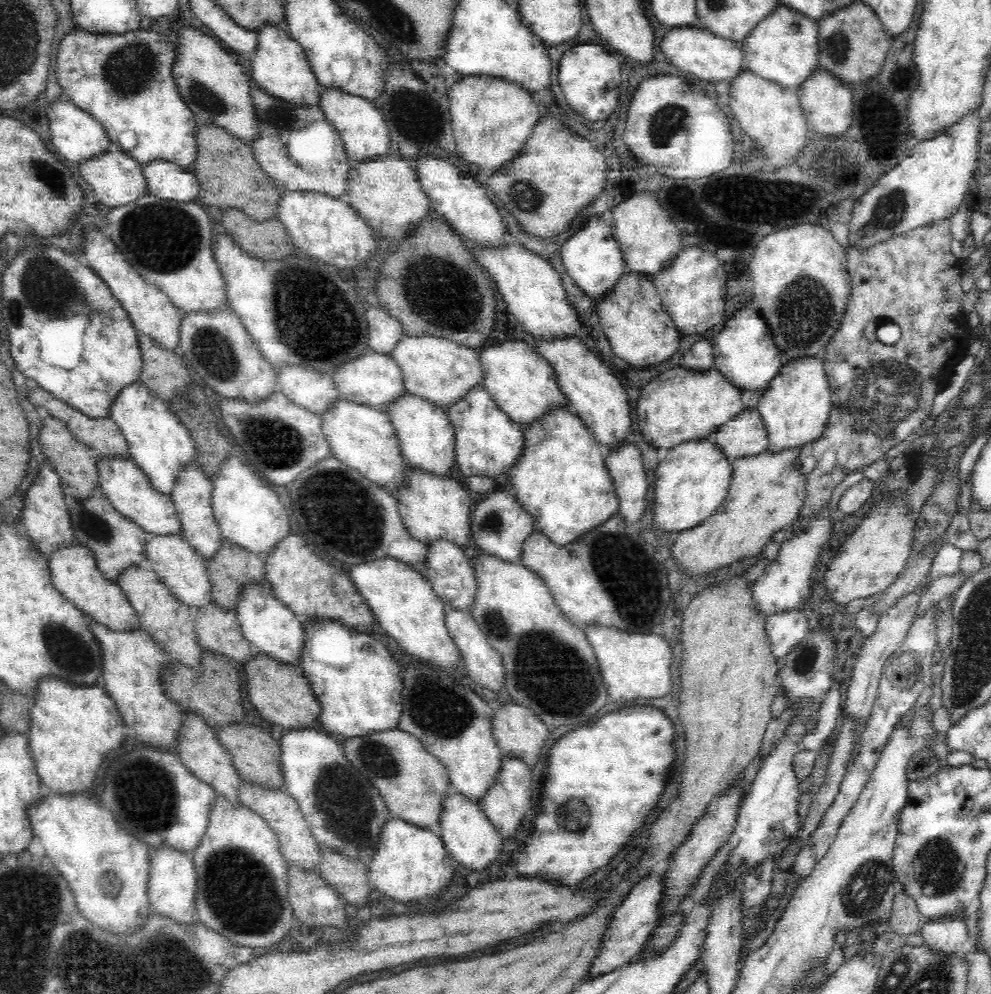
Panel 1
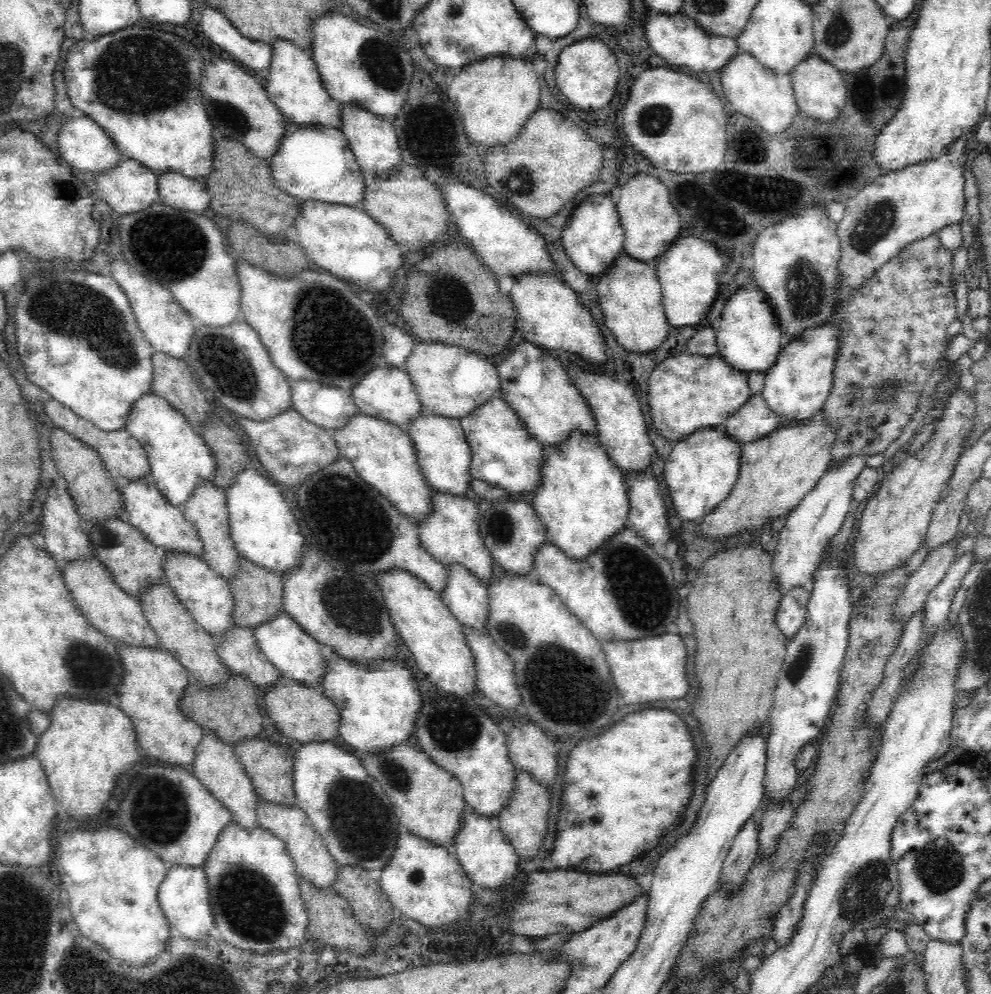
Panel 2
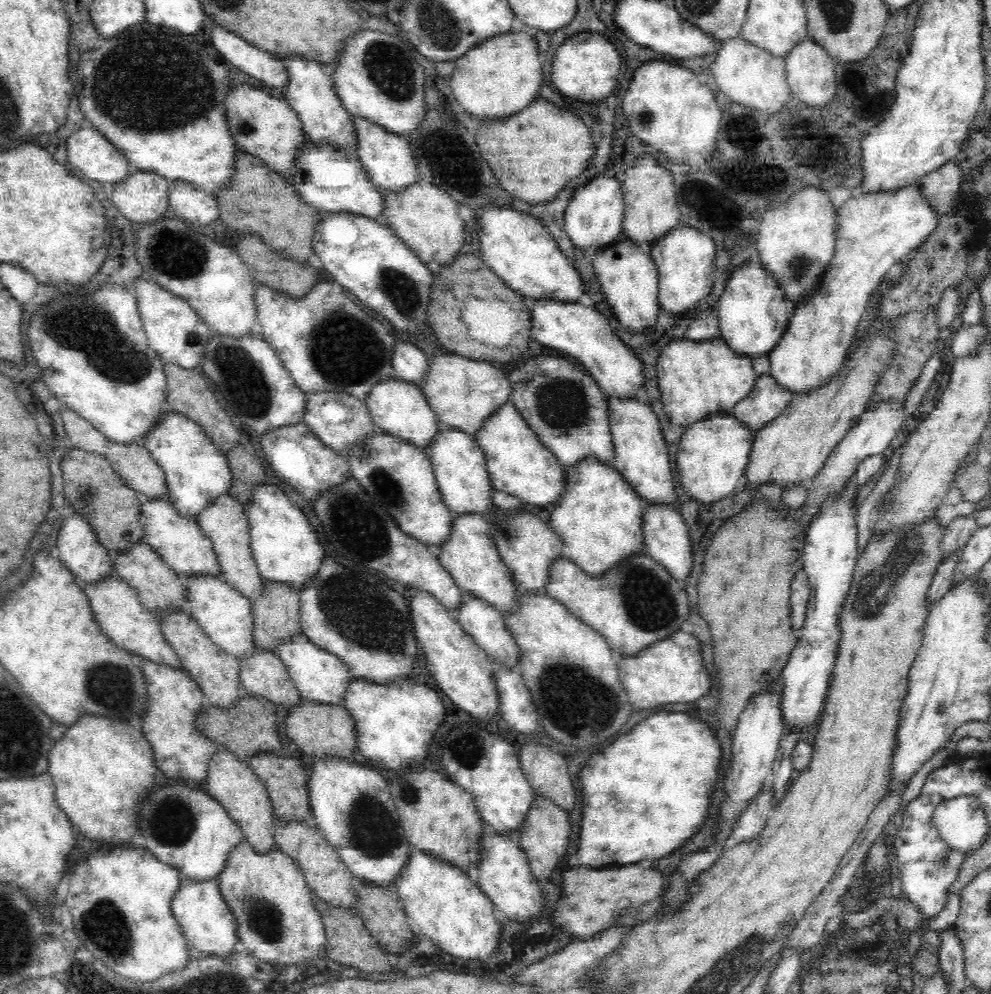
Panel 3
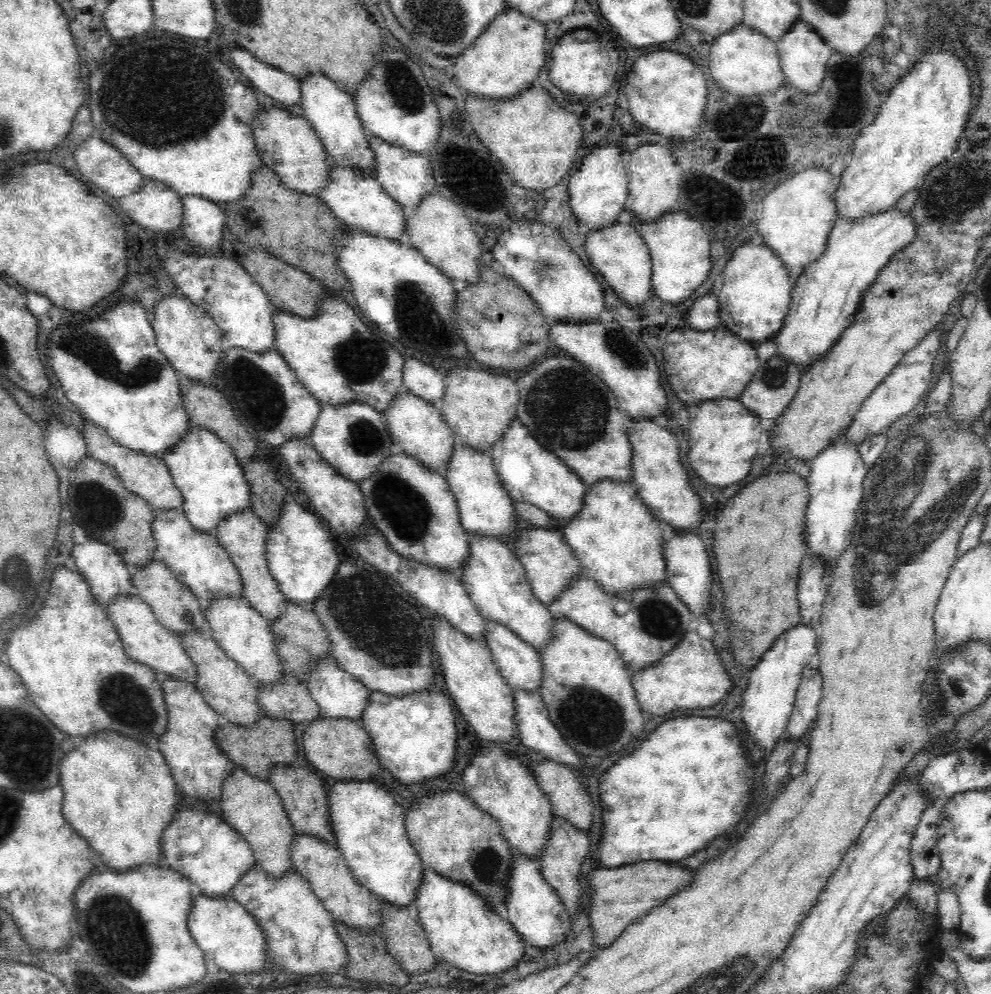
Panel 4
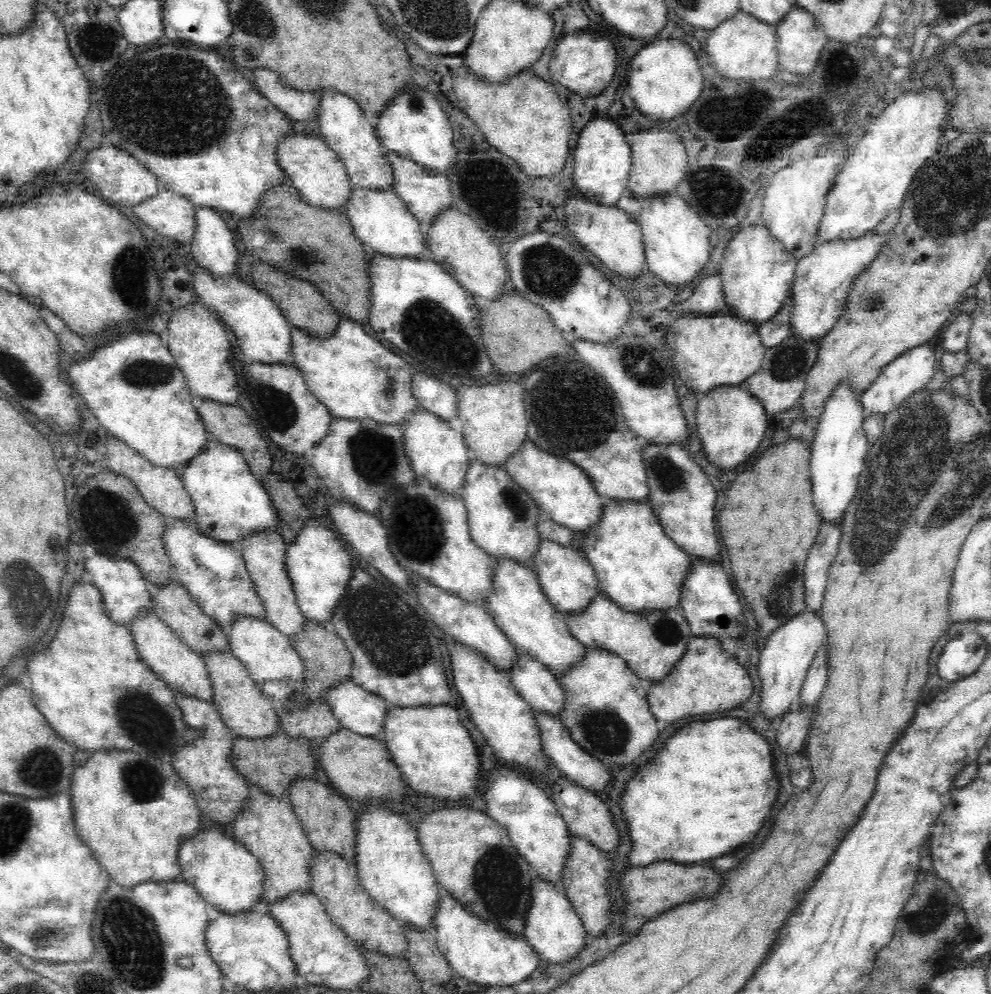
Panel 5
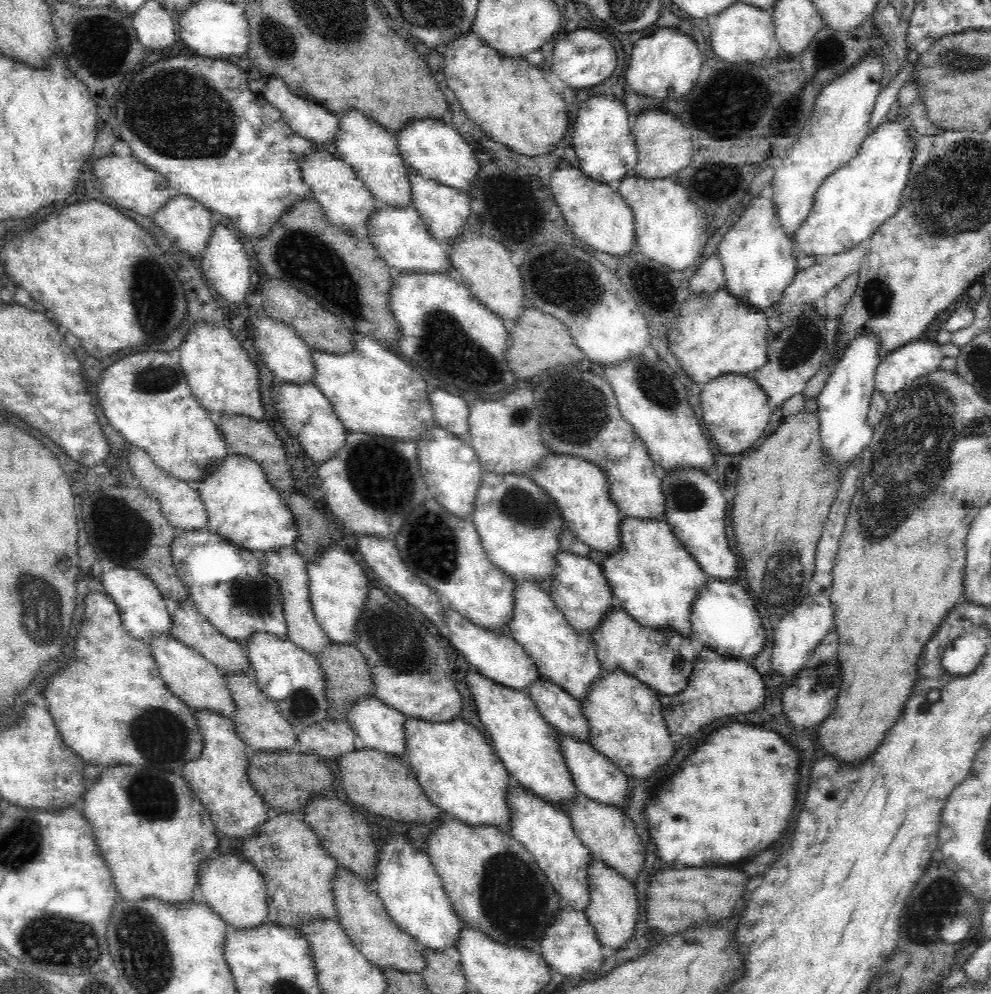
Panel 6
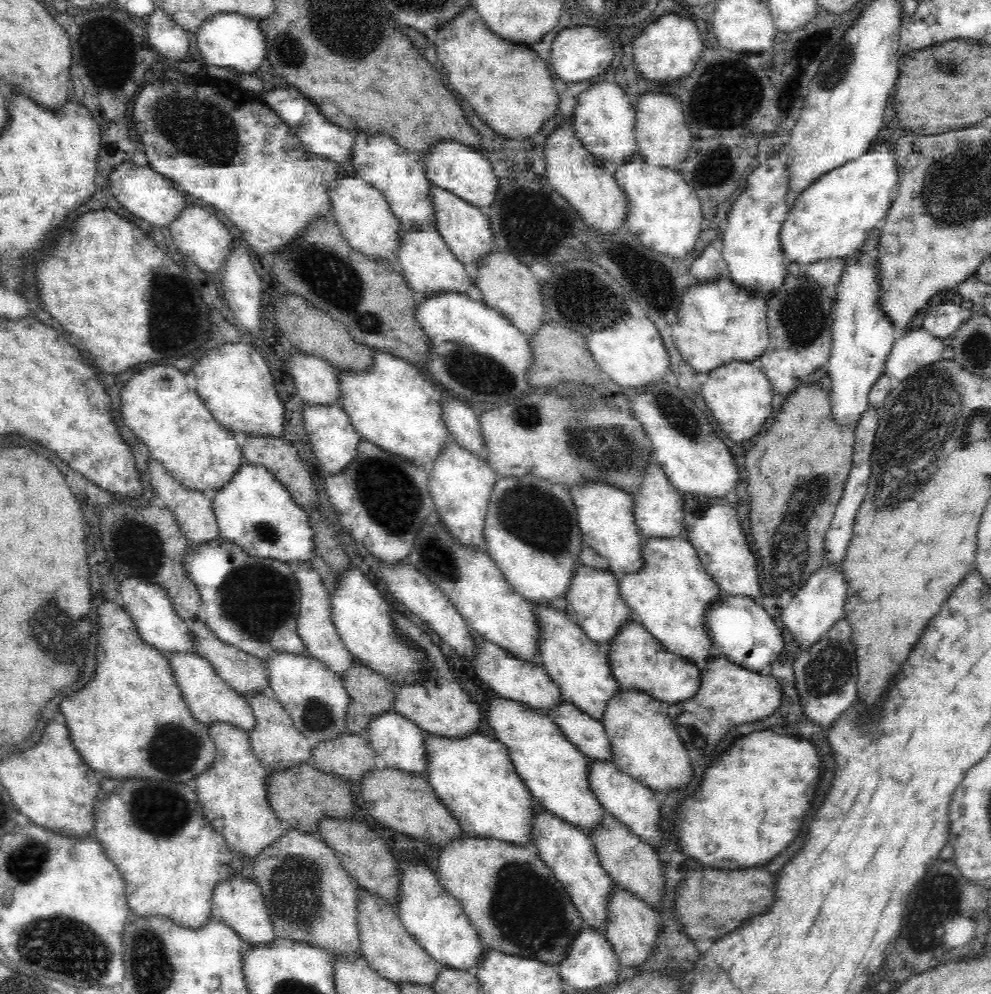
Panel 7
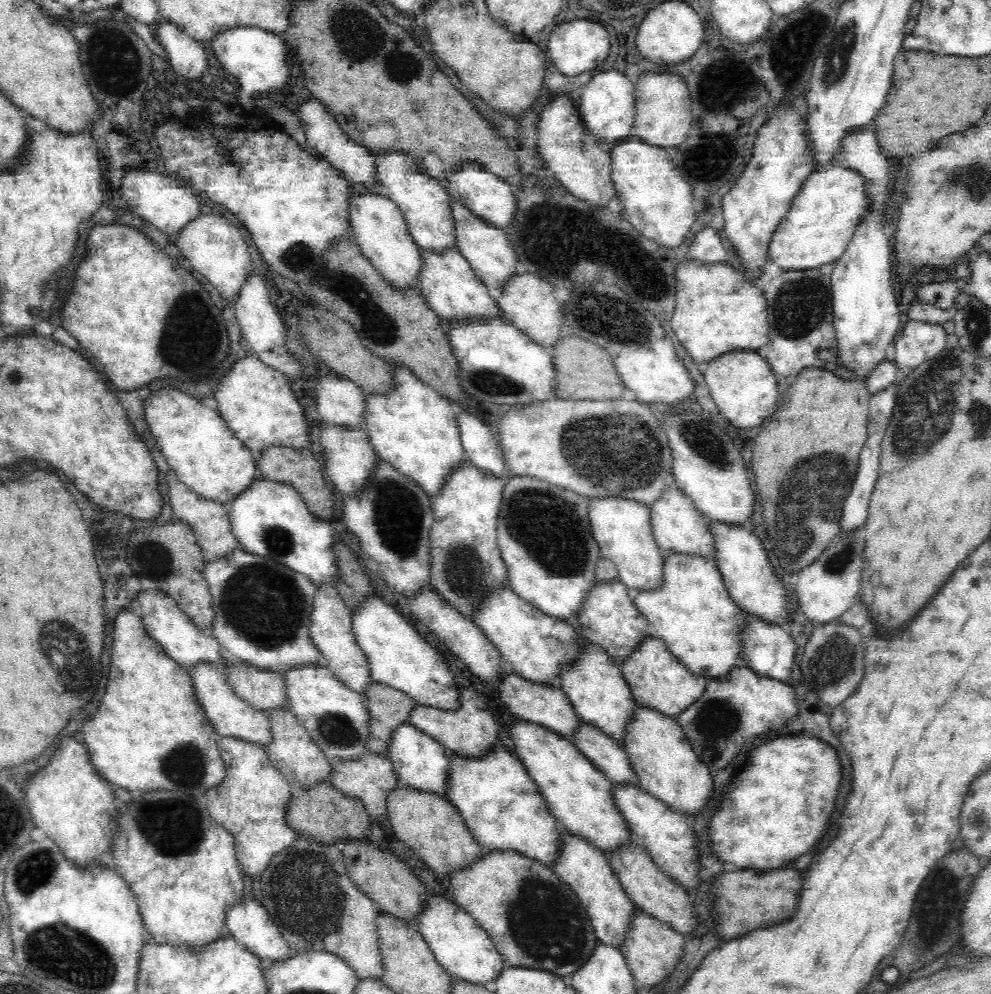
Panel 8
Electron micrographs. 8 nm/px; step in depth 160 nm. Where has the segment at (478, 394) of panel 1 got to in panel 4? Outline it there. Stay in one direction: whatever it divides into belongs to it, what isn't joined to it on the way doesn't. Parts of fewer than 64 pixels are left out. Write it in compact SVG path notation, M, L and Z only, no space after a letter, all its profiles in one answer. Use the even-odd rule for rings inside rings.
M512 417L508 421L501 435L491 444L490 453L497 479L512 501L533 504L556 519L569 519L582 506L586 486L579 476L574 474L574 471L568 468L560 457L545 449L518 417Z

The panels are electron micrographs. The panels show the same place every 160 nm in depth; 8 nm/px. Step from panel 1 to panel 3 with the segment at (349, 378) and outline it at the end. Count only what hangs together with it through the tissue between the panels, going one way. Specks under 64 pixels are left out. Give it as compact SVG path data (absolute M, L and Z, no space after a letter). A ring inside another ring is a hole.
M396 376L386 377L377 383L372 386L372 390L368 391L363 403L378 431L392 433L426 450L429 440L438 432L441 425L419 386L396 378Z

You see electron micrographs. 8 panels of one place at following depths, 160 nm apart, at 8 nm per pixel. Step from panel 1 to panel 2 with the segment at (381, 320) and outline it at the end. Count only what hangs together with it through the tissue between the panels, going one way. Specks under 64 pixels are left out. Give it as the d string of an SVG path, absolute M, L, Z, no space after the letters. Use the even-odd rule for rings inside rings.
M384 324L382 332L386 336L386 340L382 342L382 358L385 364L404 368L405 356L408 356L415 343L412 336L394 324Z

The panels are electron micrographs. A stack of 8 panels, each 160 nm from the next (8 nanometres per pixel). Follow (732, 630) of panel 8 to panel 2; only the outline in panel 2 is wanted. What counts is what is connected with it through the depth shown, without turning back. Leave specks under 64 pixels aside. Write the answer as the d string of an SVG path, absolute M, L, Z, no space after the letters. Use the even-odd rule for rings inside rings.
M572 429L563 441L544 448L539 483L531 493L532 510L545 526L545 542L555 544L577 560L598 550L608 537L628 525L623 473L610 460L599 440L582 429Z

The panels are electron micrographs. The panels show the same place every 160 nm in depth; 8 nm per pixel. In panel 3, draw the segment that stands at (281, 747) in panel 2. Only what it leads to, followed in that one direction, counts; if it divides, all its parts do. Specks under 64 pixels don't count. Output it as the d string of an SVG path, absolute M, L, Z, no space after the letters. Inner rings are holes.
M260 751L248 758L246 763L264 785L269 803L272 805L273 814L276 818L311 823L312 814L309 811L307 784L305 784L307 774L304 770L303 758L300 755L288 758L276 755L276 752Z

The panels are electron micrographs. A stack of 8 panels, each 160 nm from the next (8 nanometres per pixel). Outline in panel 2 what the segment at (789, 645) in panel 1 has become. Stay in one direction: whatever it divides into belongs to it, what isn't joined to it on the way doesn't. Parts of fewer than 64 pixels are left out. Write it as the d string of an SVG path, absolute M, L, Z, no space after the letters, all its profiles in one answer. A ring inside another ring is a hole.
M793 589L780 600L775 614L776 627L788 640L794 639L806 619L810 589Z

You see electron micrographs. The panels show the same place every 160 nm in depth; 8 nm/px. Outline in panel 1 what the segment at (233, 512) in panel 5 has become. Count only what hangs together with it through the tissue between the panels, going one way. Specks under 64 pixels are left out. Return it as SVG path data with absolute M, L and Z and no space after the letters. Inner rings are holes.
M132 381L117 392L109 404L109 417L124 437L128 456L140 467L158 492L168 495L179 470L188 461L194 460L196 448L176 414L164 400L152 394L144 383Z

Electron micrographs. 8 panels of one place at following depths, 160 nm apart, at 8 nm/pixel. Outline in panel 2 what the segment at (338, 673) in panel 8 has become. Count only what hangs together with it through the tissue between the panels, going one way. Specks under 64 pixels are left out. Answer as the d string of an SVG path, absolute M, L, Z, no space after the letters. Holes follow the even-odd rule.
M199 480L179 506L186 520L192 524L201 542L201 557L204 563L225 581L236 574L236 560L240 555L235 552L233 542L229 539L227 512L225 512L225 494L212 480Z

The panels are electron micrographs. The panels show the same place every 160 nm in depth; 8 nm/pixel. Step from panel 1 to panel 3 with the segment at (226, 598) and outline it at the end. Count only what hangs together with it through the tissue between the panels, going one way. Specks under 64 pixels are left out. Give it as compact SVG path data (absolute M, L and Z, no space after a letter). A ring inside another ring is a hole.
M262 579L262 590L260 590L260 594L256 598L252 598L249 604L253 644L275 652L275 646L281 638L290 638L290 636L298 633L302 634L299 631L297 620L299 604L299 592L296 592L290 584Z

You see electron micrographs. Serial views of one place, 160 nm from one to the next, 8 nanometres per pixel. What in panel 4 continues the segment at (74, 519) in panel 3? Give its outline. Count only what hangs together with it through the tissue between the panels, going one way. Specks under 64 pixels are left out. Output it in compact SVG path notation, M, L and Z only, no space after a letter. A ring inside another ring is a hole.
M87 534L82 542L71 546L70 556L74 559L74 564L80 572L79 576L88 584L90 593L98 604L104 606L116 596L135 593L130 583L131 569L124 564L110 545L102 543L100 539Z

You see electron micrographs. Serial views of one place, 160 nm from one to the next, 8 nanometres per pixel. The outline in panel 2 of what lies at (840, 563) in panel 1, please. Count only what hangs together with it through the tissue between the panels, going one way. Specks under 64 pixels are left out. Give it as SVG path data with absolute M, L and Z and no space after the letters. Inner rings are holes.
M958 388L944 400L941 416L935 419L933 434L915 454L907 458L892 472L882 474L879 489L866 504L858 525L858 536L852 550L854 576L866 574L873 581L891 571L898 571L920 548L936 505L940 491L952 476L960 458L961 442L969 433L975 404L972 394Z

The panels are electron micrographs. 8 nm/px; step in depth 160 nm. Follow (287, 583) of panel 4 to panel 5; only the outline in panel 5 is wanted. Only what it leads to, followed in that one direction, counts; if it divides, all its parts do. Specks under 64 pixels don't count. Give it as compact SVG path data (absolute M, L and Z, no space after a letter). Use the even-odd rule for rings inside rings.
M308 517L283 552L284 571L290 581L292 593L296 595L300 612L305 618L319 620L327 627L333 608L342 598L342 594L346 595L352 576L352 564L346 556L346 548L338 542L341 542L340 539L318 517Z

